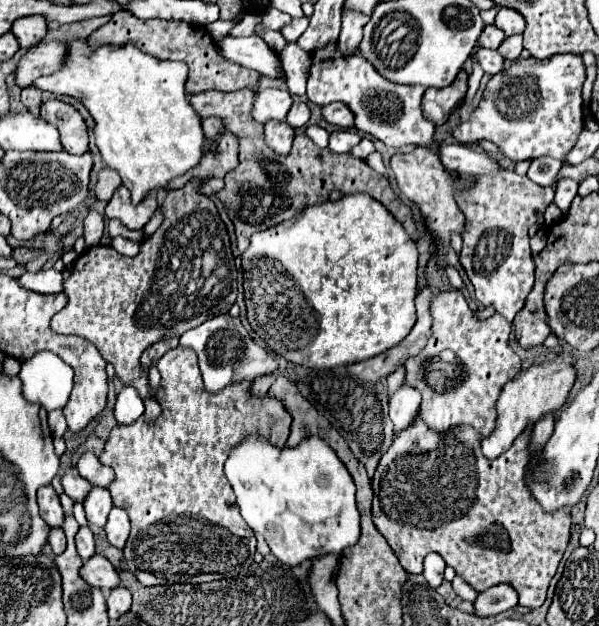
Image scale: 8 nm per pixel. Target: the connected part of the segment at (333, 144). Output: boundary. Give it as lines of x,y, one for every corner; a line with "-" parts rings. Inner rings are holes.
338,131
338,133
332,133
330,135
330,149
336,151
336,153
350,153
350,149
354,145
360,143
360,135
354,133
354,131

